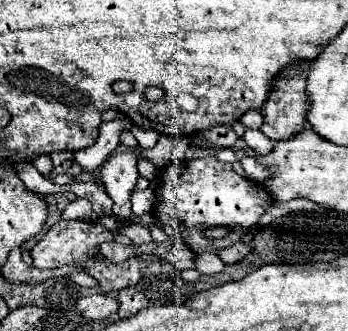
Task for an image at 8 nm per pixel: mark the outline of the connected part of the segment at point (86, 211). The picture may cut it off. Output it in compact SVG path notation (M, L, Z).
M76 199L72 201L64 211L62 219L80 219L80 221L96 221L98 215L92 211L92 205L88 199Z

